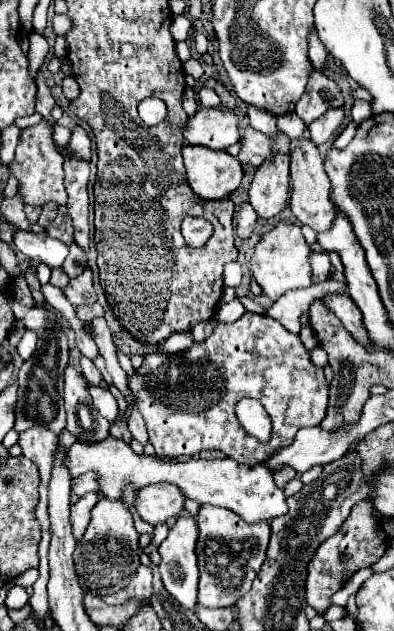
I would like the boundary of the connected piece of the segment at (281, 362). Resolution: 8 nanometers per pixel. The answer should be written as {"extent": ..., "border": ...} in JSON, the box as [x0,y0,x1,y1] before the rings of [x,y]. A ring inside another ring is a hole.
{"extent":[127,311,329,465],"border":[[[245,311],[237,323],[217,325],[215,331],[201,343],[193,343],[185,353],[161,353],[151,351],[145,355],[141,367],[127,375],[127,387],[135,397],[135,407],[145,419],[149,443],[155,447],[157,455],[195,455],[205,449],[223,451],[227,457],[235,459],[241,465],[263,463],[273,449],[283,449],[293,443],[293,437],[303,427],[319,425],[325,419],[329,383],[323,375],[323,369],[313,367],[309,351],[301,343],[299,335],[287,331],[279,321]],[[243,397],[257,399],[273,421],[273,433],[267,443],[257,441],[247,435],[235,415],[235,405]]]}

